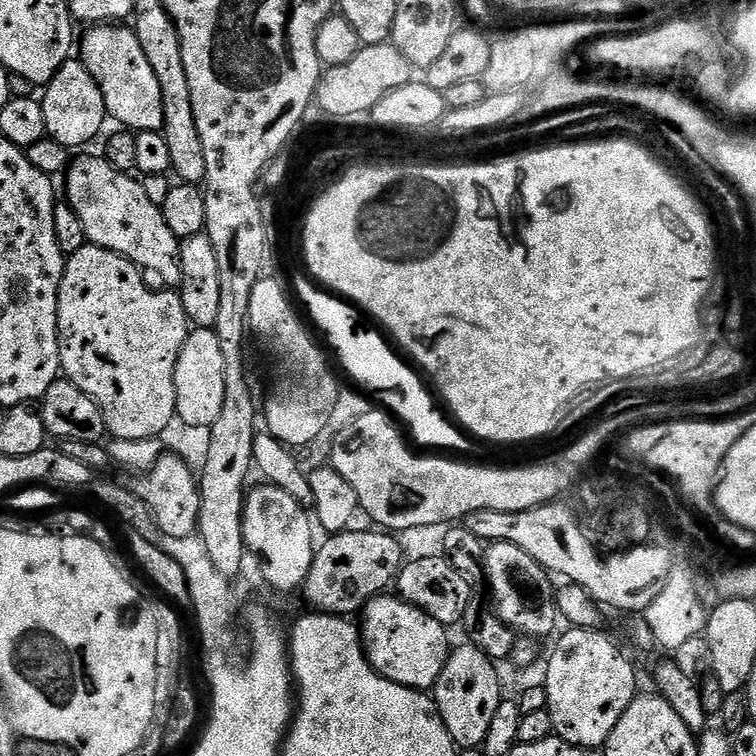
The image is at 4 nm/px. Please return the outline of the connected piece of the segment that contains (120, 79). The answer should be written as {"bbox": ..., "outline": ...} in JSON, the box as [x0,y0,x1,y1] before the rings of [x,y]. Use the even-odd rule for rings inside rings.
{"bbox":[78,22,164,133],"outline":[[[113,22],[110,24],[98,24],[87,29],[88,32],[84,36],[84,41],[79,41],[78,58],[86,66],[86,70],[90,70],[90,74],[94,78],[94,82],[98,82],[98,90],[102,90],[102,98],[106,102],[106,110],[109,117],[114,121],[117,120],[117,125],[123,126],[125,129],[131,130],[133,133],[138,132],[159,132],[164,127],[164,107],[162,106],[162,86],[158,86],[158,78],[154,74],[154,66],[150,66],[150,62],[146,62],[146,53],[142,50],[142,42],[138,42],[135,31],[131,27],[121,26],[119,23]]]}

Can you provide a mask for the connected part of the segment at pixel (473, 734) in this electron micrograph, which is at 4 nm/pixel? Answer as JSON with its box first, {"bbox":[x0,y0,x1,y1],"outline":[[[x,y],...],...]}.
{"bbox":[434,642,502,748],"outline":[[[464,642],[460,649],[453,651],[448,657],[446,666],[438,678],[434,689],[436,709],[440,711],[442,722],[456,743],[457,748],[480,748],[490,730],[490,722],[494,712],[498,710],[502,694],[500,694],[500,676],[496,673],[497,665],[482,650],[478,650],[470,642]]]}

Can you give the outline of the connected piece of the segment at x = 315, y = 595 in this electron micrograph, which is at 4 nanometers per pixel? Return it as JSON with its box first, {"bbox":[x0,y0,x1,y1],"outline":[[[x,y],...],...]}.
{"bbox":[302,530,402,617],"outline":[[[345,530],[327,537],[324,545],[315,549],[312,557],[312,565],[308,571],[308,577],[304,579],[302,593],[304,600],[311,611],[323,612],[326,616],[351,617],[351,612],[359,613],[364,605],[372,601],[375,596],[387,593],[393,587],[394,581],[400,575],[402,567],[402,555],[399,539],[395,535],[384,530],[374,532],[352,532]]]}

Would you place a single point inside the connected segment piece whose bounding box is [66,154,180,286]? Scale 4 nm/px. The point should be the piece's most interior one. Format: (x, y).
(117, 213)

